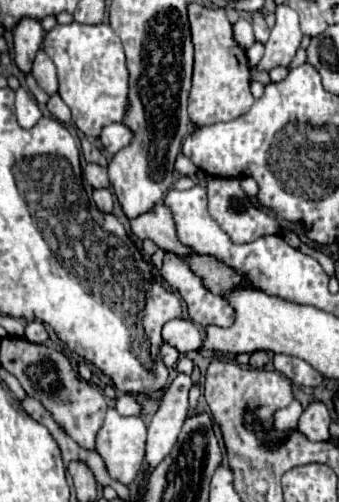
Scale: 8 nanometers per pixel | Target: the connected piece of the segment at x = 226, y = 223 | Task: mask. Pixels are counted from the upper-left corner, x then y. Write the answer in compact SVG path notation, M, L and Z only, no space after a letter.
M208 178L208 212L234 244L248 244L260 236L280 232L280 226L272 216L250 204L236 178Z

